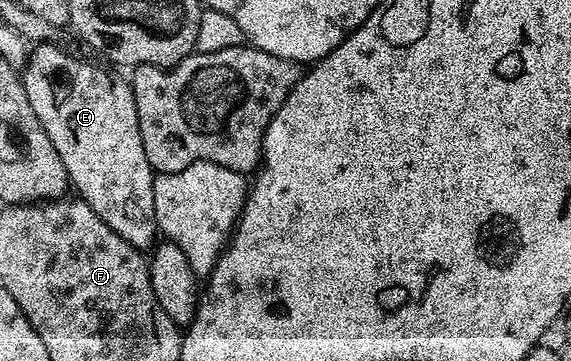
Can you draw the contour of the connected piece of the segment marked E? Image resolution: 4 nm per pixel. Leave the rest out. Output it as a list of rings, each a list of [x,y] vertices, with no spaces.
[[[53,41],[38,42],[28,52],[23,68],[27,101],[31,101],[39,125],[43,125],[51,145],[55,145],[55,153],[63,160],[72,190],[123,241],[142,253],[148,252],[159,235],[155,221],[155,172],[147,161],[147,153],[143,153],[132,82],[112,75],[108,66],[88,63],[57,45]]]

